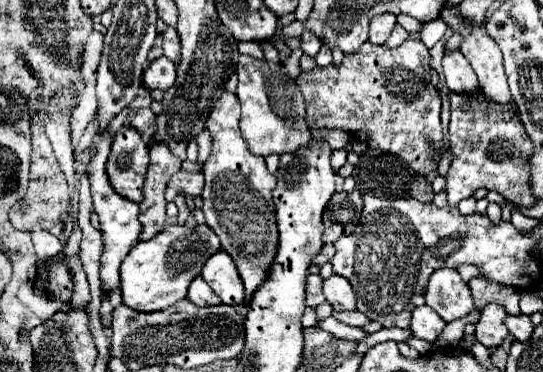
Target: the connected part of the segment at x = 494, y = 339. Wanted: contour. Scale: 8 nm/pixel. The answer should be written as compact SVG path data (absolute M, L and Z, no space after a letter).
M486 305L484 311L480 311L480 321L476 323L476 339L488 347L496 349L502 345L502 341L510 335L508 327L504 327L506 311L500 305Z

